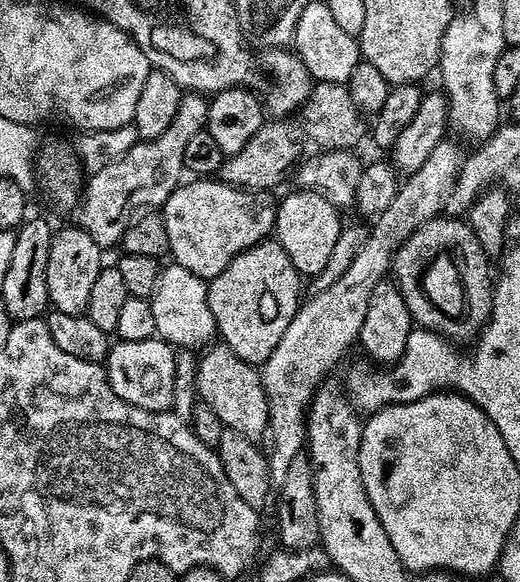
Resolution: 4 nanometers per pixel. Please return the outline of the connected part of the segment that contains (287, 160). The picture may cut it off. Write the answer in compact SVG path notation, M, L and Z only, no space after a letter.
M316 83L311 90L311 99L302 108L286 118L268 119L257 130L257 134L253 134L253 138L245 142L244 149L237 150L237 154L224 159L217 176L224 184L232 184L235 188L271 190L274 189L274 184L282 182L283 175L291 167L292 171L300 163L301 158L318 156L320 152L346 152L358 149L358 144L365 140L368 132L369 124L365 119L365 114L357 106L357 102L353 102L346 84Z

